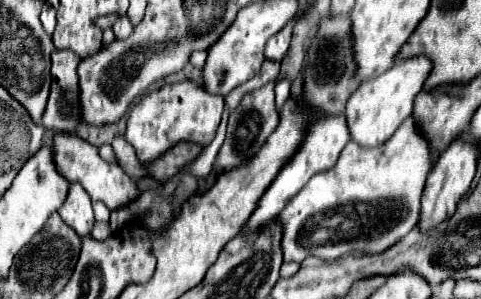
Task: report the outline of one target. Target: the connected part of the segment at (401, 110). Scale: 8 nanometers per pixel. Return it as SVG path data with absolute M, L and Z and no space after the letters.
M418 55L406 61L398 61L392 69L388 69L380 77L362 83L350 95L344 111L352 141L356 141L360 147L376 147L388 141L388 137L392 137L392 133L400 127L400 123L410 117L414 97L420 93L422 83L426 81L430 69L432 69L430 59Z

